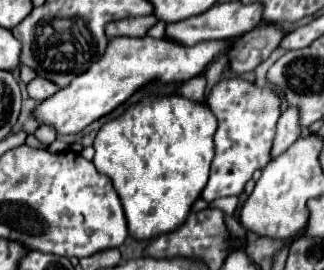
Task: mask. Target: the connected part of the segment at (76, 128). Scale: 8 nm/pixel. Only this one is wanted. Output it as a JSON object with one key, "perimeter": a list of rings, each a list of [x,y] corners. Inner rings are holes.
{"perimeter":[[[150,36],[142,38],[112,38],[104,56],[94,62],[84,74],[78,74],[66,88],[58,90],[50,98],[42,100],[34,110],[32,116],[38,124],[52,126],[56,134],[78,134],[94,120],[110,114],[118,104],[126,102],[138,88],[142,88],[150,80],[162,82],[180,82],[198,76],[206,64],[226,52],[230,48],[230,40],[218,42],[198,42],[196,46],[182,46],[170,42],[166,38],[154,40]]]}

